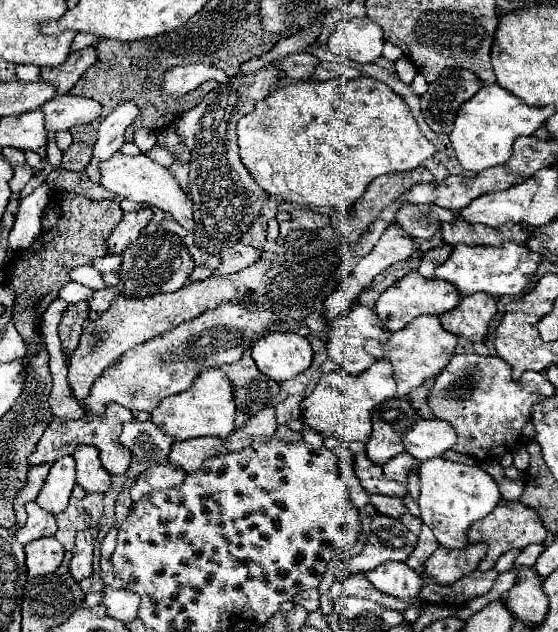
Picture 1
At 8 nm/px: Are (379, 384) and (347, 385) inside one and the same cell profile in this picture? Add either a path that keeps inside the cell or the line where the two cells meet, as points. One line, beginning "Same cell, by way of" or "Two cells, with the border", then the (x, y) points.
Same cell, by way of (362, 380)

